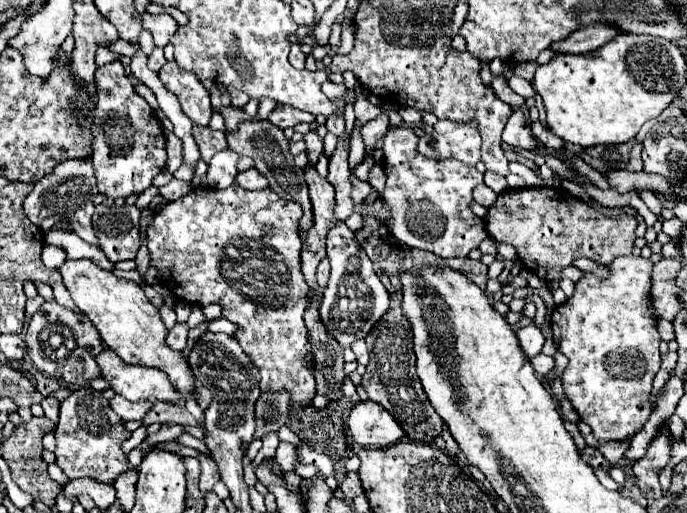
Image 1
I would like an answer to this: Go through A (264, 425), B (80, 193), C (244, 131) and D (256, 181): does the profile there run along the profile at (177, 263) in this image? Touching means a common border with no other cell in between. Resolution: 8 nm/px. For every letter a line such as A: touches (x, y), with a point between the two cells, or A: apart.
A: touches (289, 398)
B: apart
C: touches (291, 200)
D: touches (248, 188)

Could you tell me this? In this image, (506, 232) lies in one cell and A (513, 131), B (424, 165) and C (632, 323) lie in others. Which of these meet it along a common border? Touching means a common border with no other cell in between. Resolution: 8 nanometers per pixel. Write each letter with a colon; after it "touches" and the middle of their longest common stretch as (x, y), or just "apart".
A: apart
B: touches (485, 228)
C: touches (617, 257)

